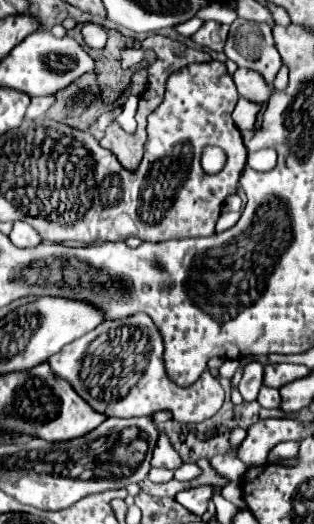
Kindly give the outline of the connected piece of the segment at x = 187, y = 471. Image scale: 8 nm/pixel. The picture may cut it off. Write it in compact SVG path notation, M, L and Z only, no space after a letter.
M185 463L174 472L174 479L190 481L201 474L201 469L196 463Z

